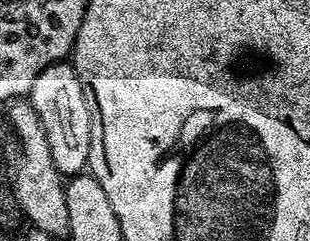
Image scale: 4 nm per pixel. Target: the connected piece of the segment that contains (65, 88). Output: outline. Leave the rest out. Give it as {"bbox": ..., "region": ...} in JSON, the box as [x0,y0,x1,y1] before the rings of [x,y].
{"bbox":[28,61,90,175],"region":[[[55,61],[44,71],[40,71],[36,83],[32,83],[28,100],[36,115],[40,115],[44,135],[48,137],[52,163],[56,163],[63,175],[83,172],[90,164],[90,112],[73,64]]]}

